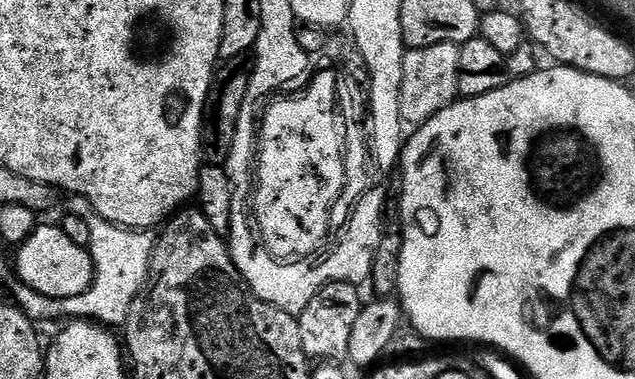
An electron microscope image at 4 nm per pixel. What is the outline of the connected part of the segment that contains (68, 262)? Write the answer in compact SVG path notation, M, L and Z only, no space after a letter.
M38 225L33 236L20 244L16 251L16 277L42 295L57 299L78 297L93 283L93 261L89 251L75 245L75 241L71 241L71 237L67 237L59 225Z

